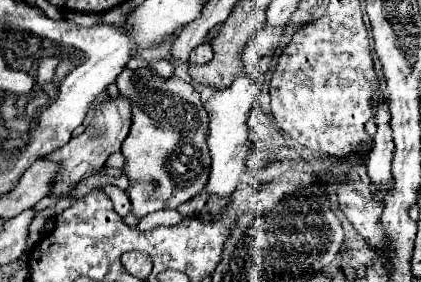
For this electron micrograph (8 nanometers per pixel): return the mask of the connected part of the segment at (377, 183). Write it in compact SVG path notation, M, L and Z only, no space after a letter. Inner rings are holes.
M381 96L381 104L375 110L375 122L379 126L373 142L373 150L367 158L367 174L369 174L369 192L371 196L377 196L385 184L391 182L391 154L393 154L393 138L391 138L391 126L389 126L391 114L385 106L385 100Z

